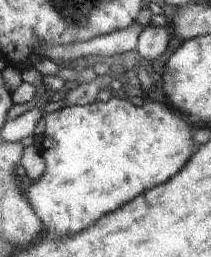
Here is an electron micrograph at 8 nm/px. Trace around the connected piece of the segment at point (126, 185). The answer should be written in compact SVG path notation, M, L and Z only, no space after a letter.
M114 96L107 102L96 101L90 105L53 106L44 118L45 131L36 144L44 157L46 171L40 179L23 179L22 182L26 199L29 199L46 231L58 237L78 235L100 217L142 195L146 189L166 183L166 179L176 175L189 161L195 146L184 115L162 101L147 99L143 106L137 107L129 99Z

